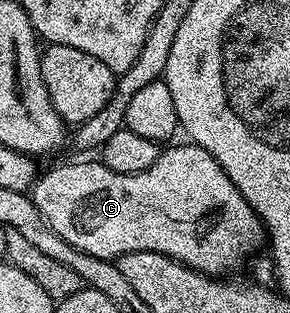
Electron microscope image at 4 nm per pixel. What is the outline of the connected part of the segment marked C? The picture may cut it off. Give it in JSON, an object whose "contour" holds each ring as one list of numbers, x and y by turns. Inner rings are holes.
{"contour":[[182,143,177,145,176,148,164,147,159,153,157,162,153,162,153,166,149,166,149,170,141,170,137,174,117,174,117,170,109,170,102,162,95,162,95,164,59,164,56,168,49,169,44,176,42,173,36,179,29,189,30,198,37,206,37,210,41,210,41,214,47,219,52,230,57,234,61,234,61,238,65,238,65,242,69,242,69,246,73,246,85,254,93,254,97,258,118,261,119,257,130,252,156,252,157,254,165,254,174,260,179,260,195,272,203,272,212,278,222,277,224,274,230,273,227,272,230,268,241,267,246,262,247,256,253,255,262,244,264,247,265,229,263,222,249,206,249,202,245,202,241,190,237,190,237,186,233,186,233,182,227,177,225,170,221,170,217,158,213,158,213,154,209,154,209,150,205,150,199,144]]}

